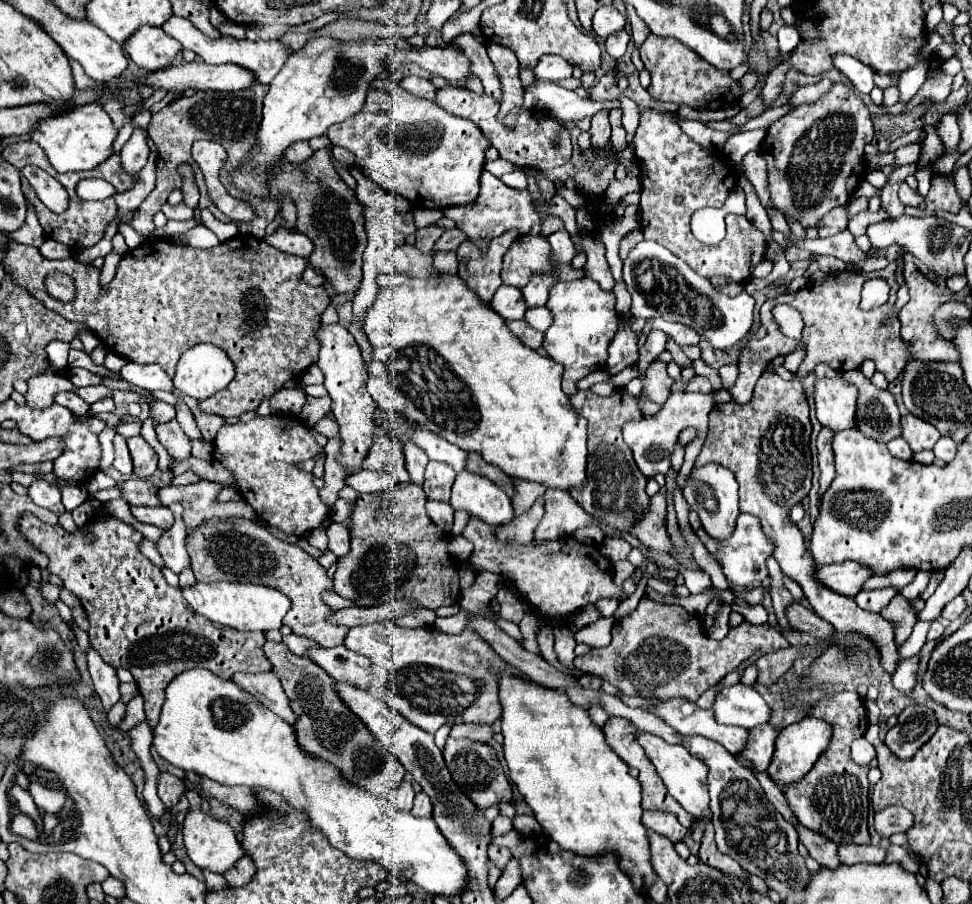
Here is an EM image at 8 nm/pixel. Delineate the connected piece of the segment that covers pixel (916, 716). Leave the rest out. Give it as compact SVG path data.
M910 705L900 713L898 725L886 733L884 743L896 757L906 761L916 755L916 751L936 733L936 729L938 721L932 709L924 705Z

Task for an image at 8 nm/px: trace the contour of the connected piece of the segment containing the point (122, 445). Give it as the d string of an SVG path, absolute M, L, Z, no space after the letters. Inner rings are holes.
M116 435L114 437L114 453L116 453L116 459L114 459L114 467L124 473L124 475L132 475L132 459L128 455L128 447L126 447L126 439L122 435Z

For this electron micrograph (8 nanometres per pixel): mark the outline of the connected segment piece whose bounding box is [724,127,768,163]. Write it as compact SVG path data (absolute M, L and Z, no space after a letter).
M762 127L762 129L754 129L754 131L746 131L746 133L738 133L738 135L730 137L724 145L724 153L734 163L740 163L746 153L760 149L760 143L766 137L766 131L768 131L768 127Z

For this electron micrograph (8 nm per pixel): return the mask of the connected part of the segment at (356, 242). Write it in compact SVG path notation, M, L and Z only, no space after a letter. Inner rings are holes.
M332 145L312 153L312 159L296 171L288 161L280 167L280 175L272 179L270 187L274 195L288 193L296 211L298 221L296 229L310 237L316 245L312 251L310 265L324 271L324 277L330 281L336 293L356 293L362 281L362 253L366 249L366 231L364 231L364 211L354 191L340 179L338 171L330 161Z

